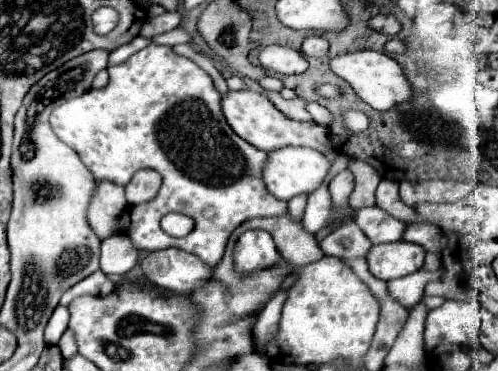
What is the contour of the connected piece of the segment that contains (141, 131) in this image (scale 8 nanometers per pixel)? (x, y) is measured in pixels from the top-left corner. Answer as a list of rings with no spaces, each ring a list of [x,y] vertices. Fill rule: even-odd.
[[[149,44],[141,52],[133,54],[127,62],[107,70],[109,84],[101,90],[89,90],[83,96],[71,98],[55,108],[51,114],[51,126],[65,144],[77,150],[83,164],[97,180],[125,186],[141,168],[151,168],[161,174],[163,184],[157,198],[147,204],[129,206],[119,218],[119,230],[127,234],[139,250],[175,246],[199,256],[205,264],[217,266],[223,258],[227,240],[237,226],[251,218],[273,218],[287,212],[287,202],[277,200],[265,188],[263,164],[267,160],[267,152],[257,150],[231,130],[221,110],[223,94],[217,92],[211,76],[193,60],[175,54],[169,46]],[[167,212],[187,214],[195,220],[195,228],[185,238],[167,236],[159,228],[159,220]]]

